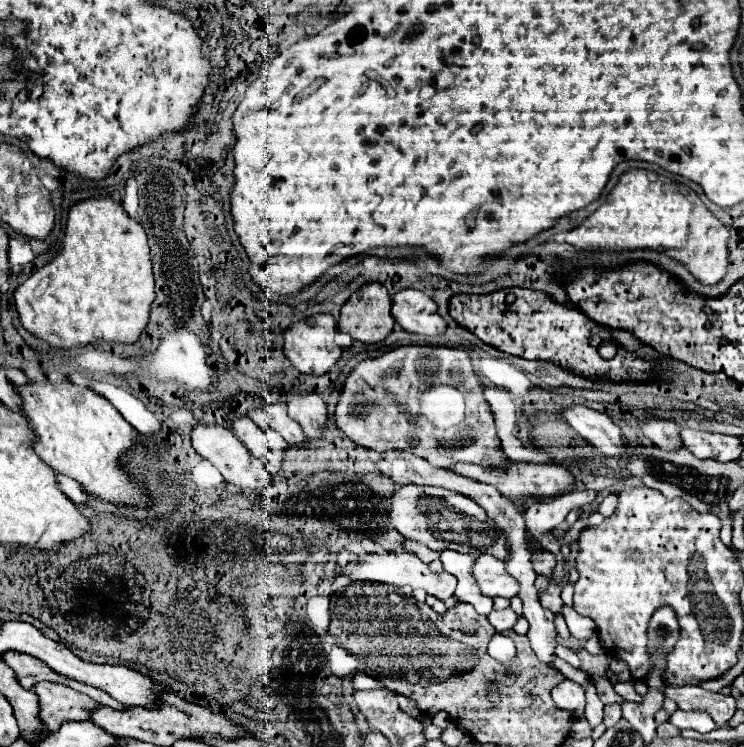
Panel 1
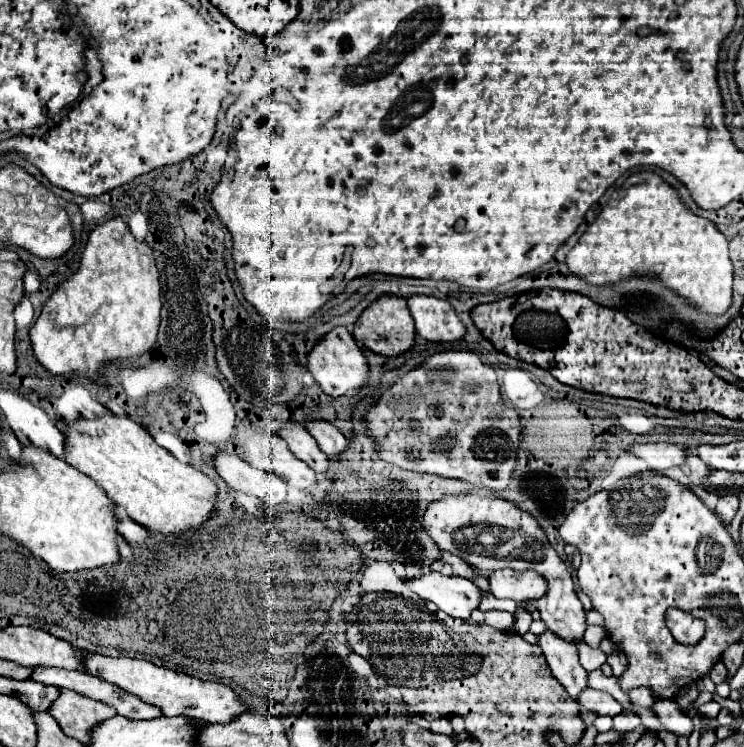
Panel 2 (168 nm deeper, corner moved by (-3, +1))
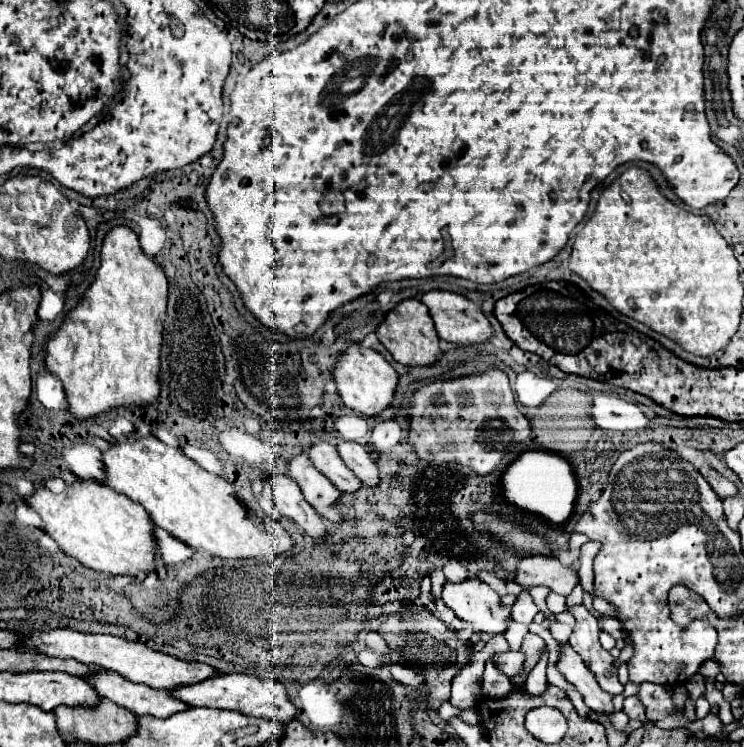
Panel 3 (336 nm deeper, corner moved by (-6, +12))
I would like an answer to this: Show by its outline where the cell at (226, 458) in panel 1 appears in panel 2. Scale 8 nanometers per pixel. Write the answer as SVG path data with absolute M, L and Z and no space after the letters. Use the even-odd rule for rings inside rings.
M217 453L215 469L233 491L253 495L271 507L285 503L287 485L275 473L267 475L265 471L253 469L233 453Z

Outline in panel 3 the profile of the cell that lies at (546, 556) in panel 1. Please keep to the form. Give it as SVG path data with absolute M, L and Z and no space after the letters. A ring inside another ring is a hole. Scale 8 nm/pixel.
M582 604L568 606L566 612L576 618L574 630L572 630L570 640L568 640L570 646L582 656L582 660L596 674L602 690L606 690L610 694L622 694L624 686L620 684L618 674L612 666L614 658L610 652L606 652L600 646L600 640L598 640L598 630L600 630L598 618L594 614L590 614Z

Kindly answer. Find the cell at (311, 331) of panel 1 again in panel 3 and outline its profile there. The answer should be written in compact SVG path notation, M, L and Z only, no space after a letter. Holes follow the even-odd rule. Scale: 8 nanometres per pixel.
M350 342L348 348L338 354L334 370L332 370L332 378L336 382L342 402L348 408L358 410L360 414L366 414L366 416L380 414L390 404L398 384L398 374L386 362L386 358L372 348L364 348L360 342Z

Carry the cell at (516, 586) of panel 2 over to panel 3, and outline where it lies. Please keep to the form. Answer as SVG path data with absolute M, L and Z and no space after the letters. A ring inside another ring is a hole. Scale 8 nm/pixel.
M524 556L514 572L514 582L522 588L548 586L550 590L568 596L578 582L578 576L570 566L560 564L550 556Z

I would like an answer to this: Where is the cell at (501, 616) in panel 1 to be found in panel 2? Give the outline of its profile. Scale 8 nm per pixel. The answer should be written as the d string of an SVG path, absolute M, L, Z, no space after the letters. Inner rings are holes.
M485 611L485 623L499 631L513 631L513 615L507 611Z

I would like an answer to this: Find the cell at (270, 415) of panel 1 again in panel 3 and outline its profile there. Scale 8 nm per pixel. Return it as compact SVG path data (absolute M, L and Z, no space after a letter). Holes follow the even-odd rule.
M326 440L308 446L308 458L340 492L354 492L360 488L360 480L352 470L346 468L342 458L338 456L338 450Z

